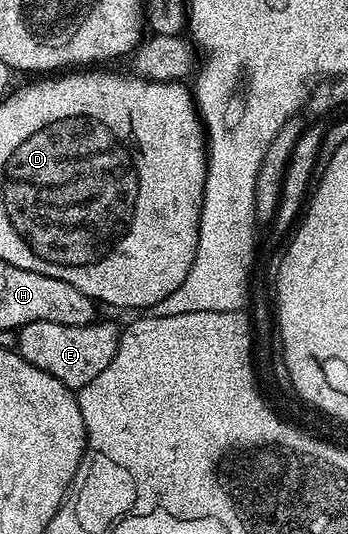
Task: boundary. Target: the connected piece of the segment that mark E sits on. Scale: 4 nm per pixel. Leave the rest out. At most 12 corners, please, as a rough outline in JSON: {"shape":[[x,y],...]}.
{"shape":[[97,319],[21,325],[26,363],[79,391],[102,375],[121,330]]}

